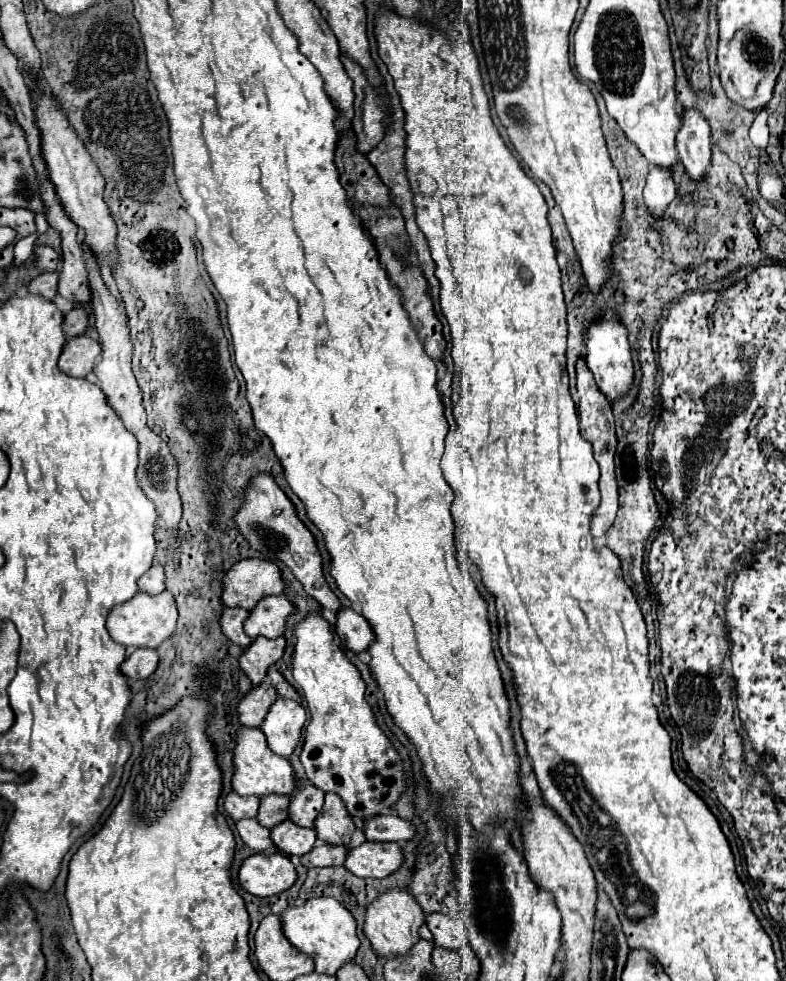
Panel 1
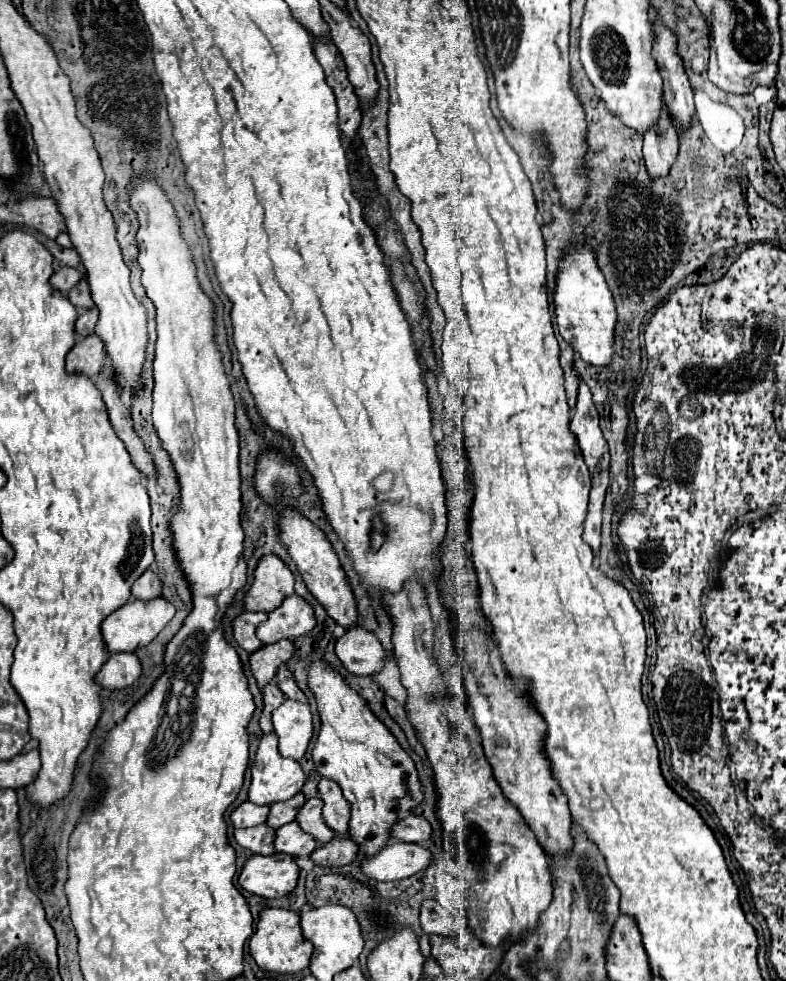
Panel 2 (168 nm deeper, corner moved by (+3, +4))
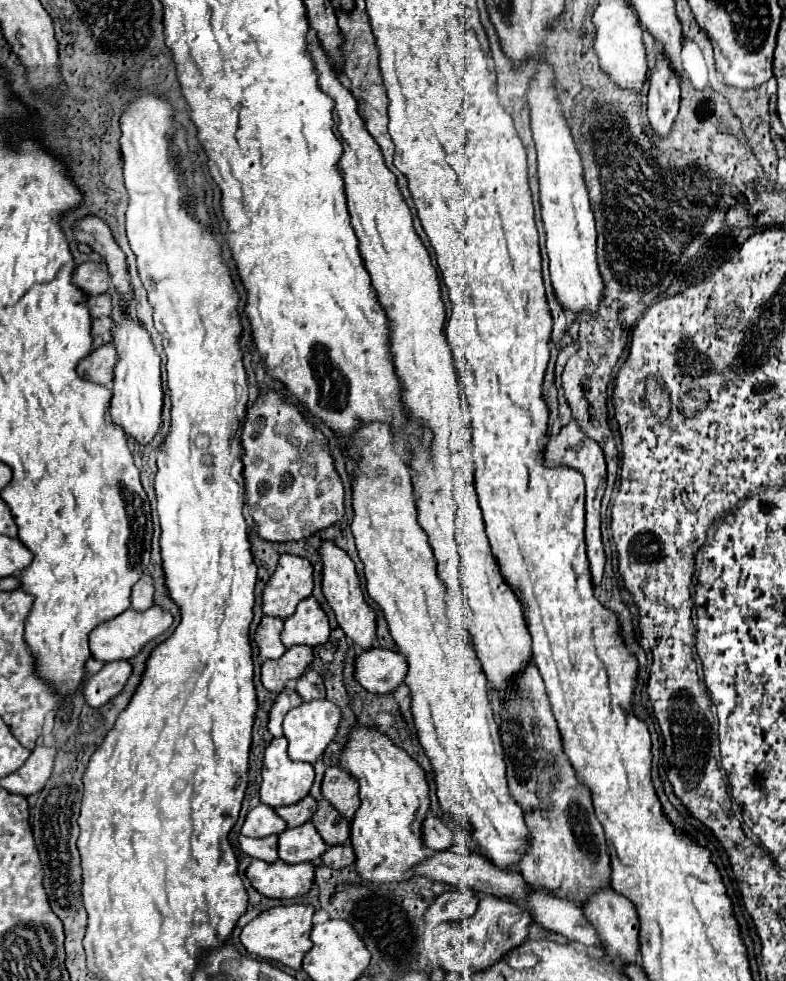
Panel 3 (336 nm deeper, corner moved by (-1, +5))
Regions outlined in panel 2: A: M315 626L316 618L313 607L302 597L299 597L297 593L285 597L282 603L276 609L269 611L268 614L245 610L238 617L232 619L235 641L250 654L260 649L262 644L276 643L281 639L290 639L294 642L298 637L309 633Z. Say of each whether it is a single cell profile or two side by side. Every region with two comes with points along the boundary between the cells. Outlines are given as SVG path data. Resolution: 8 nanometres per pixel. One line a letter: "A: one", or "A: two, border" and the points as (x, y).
A: two, border (267, 614), (266, 618), (255, 629), (255, 634), (263, 643)

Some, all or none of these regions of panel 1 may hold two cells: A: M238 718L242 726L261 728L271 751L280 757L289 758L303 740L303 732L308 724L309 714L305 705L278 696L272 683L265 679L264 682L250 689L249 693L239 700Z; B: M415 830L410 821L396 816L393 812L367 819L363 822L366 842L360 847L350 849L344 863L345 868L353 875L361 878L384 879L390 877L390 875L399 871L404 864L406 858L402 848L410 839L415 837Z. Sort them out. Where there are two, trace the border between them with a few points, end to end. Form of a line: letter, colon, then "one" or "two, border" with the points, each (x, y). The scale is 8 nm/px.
A: two, border (278, 696), (270, 706), (268, 713), (259, 725), (260, 727)
B: two, border (366, 841), (396, 841), (402, 845)

